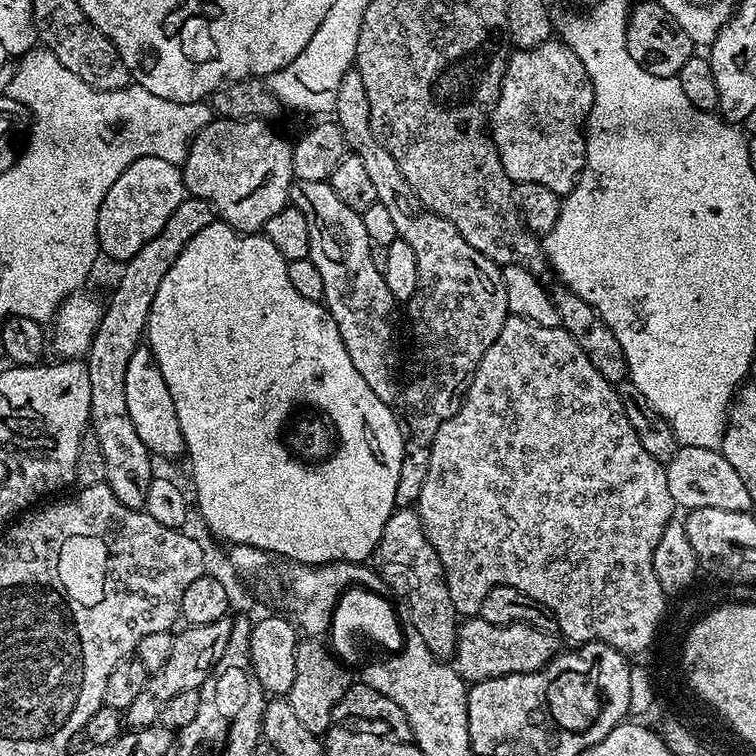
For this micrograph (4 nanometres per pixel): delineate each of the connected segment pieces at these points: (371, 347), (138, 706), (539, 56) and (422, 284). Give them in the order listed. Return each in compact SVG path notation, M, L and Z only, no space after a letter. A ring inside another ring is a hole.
M296 180L292 185L290 197L291 207L302 210L306 218L306 226L310 226L310 259L318 266L318 274L322 274L322 301L328 313L338 326L338 334L342 334L342 342L346 346L346 354L350 354L350 362L354 362L354 370L366 378L366 386L378 394L382 402L389 406L398 400L398 384L392 377L392 311L398 307L398 301L392 295L390 286L386 286L384 274L378 270L374 259L374 245L366 234L366 226L362 226L360 213L350 210L346 202L338 199L338 194L328 185L327 180L310 182Z
M223 616L218 618L218 622L206 622L205 624L189 624L187 626L181 627L181 632L178 631L173 635L172 645L170 646L170 658L166 658L166 666L162 666L162 670L151 673L149 675L146 686L142 690L142 694L138 694L138 698L134 698L134 702L130 702L130 706L126 710L126 724L129 729L135 730L138 728L151 728L153 725L159 721L160 715L162 714L162 706L170 698L174 698L174 694L182 694L186 690L198 690L206 682L206 678L211 674L214 669L217 668L219 664L228 656L228 647L230 646L230 630L232 629L232 620L228 616Z
M553 38L537 48L513 51L504 71L500 97L490 109L490 135L509 178L516 184L538 182L538 186L546 186L546 190L554 190L554 194L562 198L567 196L584 169L584 126L593 102L586 66L582 66L582 58L578 58L567 44Z
M355 70L348 72L342 78L342 86L338 86L338 102L336 103L336 111L334 113L335 123L339 124L340 129L344 131L344 137L347 138L351 151L355 155L362 158L362 163L366 165L368 177L371 179L376 191L376 199L382 205L386 206L387 212L390 213L394 222L394 230L399 239L407 242L414 249L414 258L418 261L418 286L420 287L409 300L406 301L408 308L408 324L412 327L412 373L408 376L408 385L403 385L402 388L402 404L404 400L404 416L403 419L408 419L407 427L409 429L417 428L420 432L431 434L438 430L438 426L442 422L449 420L460 408L460 404L464 401L464 393L468 390L468 384L472 381L473 374L476 373L478 362L482 362L482 354L486 354L486 350L490 350L490 346L494 346L494 338L498 338L498 334L502 334L502 326L509 318L506 282L504 281L504 273L501 265L495 264L490 258L486 258L486 254L478 254L478 250L474 250L474 246L470 246L470 242L466 242L466 238L462 238L462 234L458 234L458 230L450 222L446 222L446 218L442 218L438 214L434 214L430 209L424 207L424 204L418 198L418 194L414 194L414 190L410 186L410 182L406 182L406 178L402 178L402 170L398 170L398 162L394 162L394 158L390 154L390 150L386 150L386 146L377 140L372 134L370 126L370 102L368 101L368 91L366 86L362 86L362 74L358 74Z

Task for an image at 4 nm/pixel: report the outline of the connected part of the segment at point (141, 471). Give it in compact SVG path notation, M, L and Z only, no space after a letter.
M188 196L170 214L170 219L134 258L130 258L121 268L120 281L112 292L108 304L103 305L98 330L94 334L92 344L86 353L86 363L90 374L90 430L98 438L102 446L102 455L106 457L106 483L108 489L127 508L143 509L146 502L146 490L150 490L150 482L154 475L153 457L146 446L142 446L142 438L138 438L138 430L134 430L134 422L130 422L130 410L126 410L126 365L130 362L130 354L141 347L148 327L148 311L154 302L154 294L158 294L158 285L166 278L166 270L174 266L174 258L182 254L186 242L198 234L198 230L208 228L214 222L214 213L206 201L196 196Z

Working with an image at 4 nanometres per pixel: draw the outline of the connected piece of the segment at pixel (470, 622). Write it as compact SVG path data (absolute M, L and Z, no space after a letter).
M468 618L459 625L454 653L456 673L466 682L485 680L486 678L502 678L506 674L526 674L546 666L561 651L562 645L552 637L551 631L533 628L529 624L494 625L481 618Z

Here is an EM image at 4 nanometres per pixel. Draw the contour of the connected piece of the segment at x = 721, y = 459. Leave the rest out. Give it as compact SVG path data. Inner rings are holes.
M683 445L673 451L672 457L666 462L667 485L670 486L670 495L677 509L691 510L714 506L714 510L738 510L752 512L754 501L750 498L750 490L742 478L726 462L723 452L715 448Z

